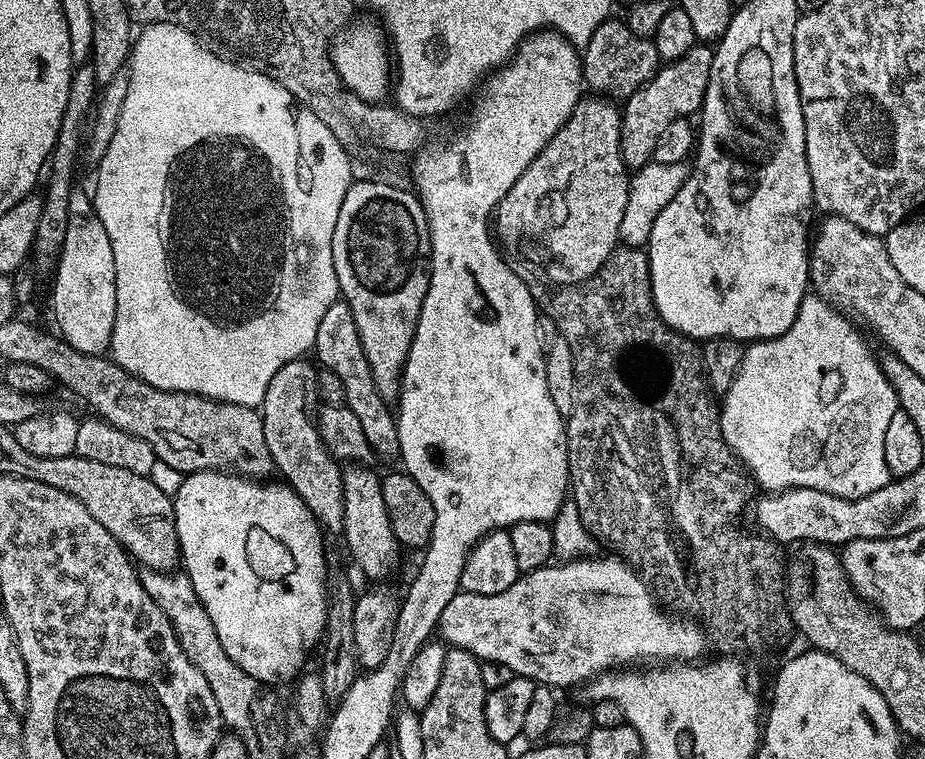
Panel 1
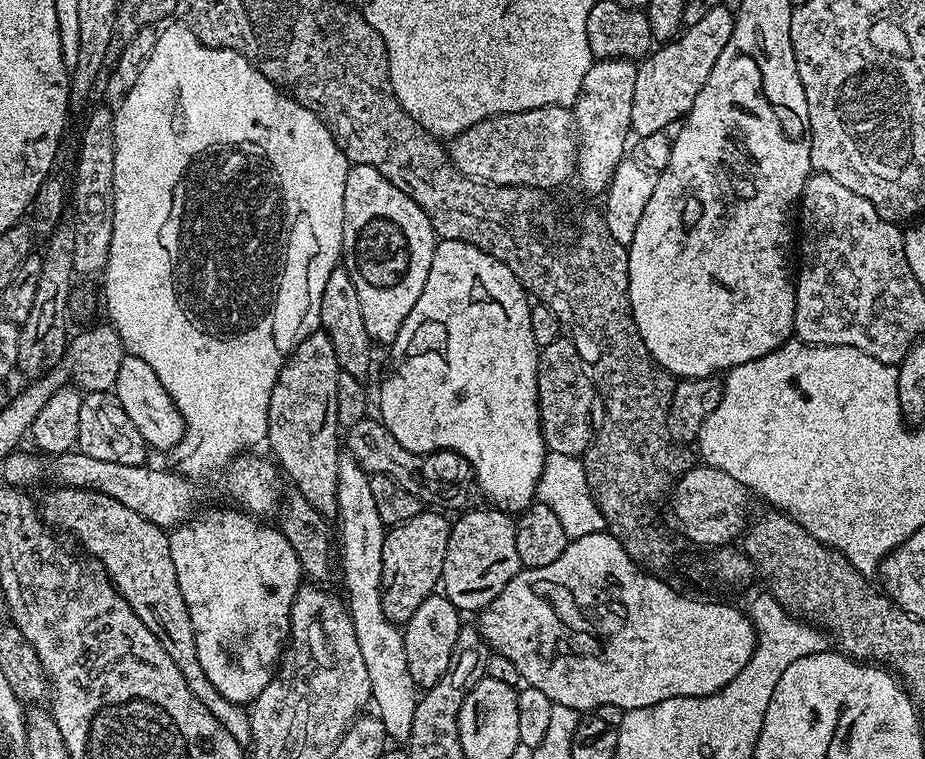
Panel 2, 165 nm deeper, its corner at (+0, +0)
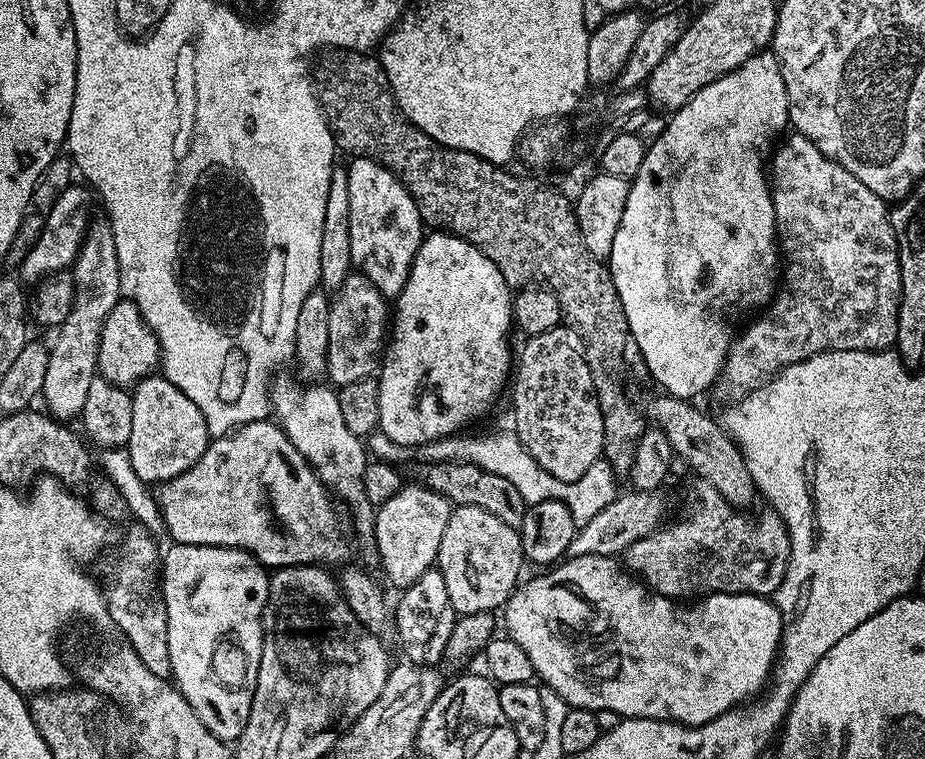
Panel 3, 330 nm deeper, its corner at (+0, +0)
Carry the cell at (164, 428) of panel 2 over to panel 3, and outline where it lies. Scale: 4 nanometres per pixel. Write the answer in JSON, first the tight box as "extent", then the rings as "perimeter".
{"extent":[126,374,211,484],"perimeter":[[[160,374],[140,380],[130,395],[133,421],[126,451],[135,474],[144,483],[161,484],[184,473],[211,443],[205,416],[182,390]]]}

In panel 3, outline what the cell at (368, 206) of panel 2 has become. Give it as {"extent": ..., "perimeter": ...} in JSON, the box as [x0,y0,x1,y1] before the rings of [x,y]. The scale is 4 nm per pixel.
{"extent":[347,156,426,298],"perimeter":[[[365,156],[347,165],[350,194],[350,254],[359,275],[366,277],[385,298],[395,298],[406,286],[412,259],[426,232],[414,198],[397,176]]]}

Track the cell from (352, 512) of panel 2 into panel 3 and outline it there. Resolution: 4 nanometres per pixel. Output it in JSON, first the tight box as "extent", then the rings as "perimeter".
{"extent":[269,376,376,537],"perimeter":[[[278,376],[271,381],[269,403],[291,444],[308,460],[325,487],[348,506],[355,530],[371,537],[375,533],[376,508],[366,498],[365,467],[370,463],[367,447],[361,437],[347,429],[338,394],[331,387],[324,386],[307,384],[295,377]]]}

